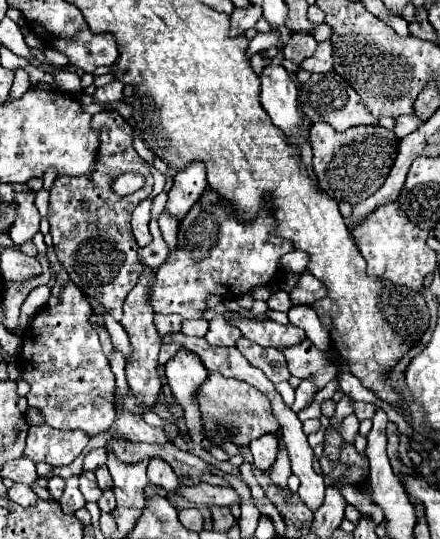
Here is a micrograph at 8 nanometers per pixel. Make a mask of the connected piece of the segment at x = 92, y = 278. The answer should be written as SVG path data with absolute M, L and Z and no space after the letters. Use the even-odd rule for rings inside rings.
M99 112L93 116L91 124L95 130L101 132L95 172L91 172L91 176L81 178L57 176L51 188L47 220L51 224L55 254L63 268L69 272L71 282L83 294L97 296L97 300L113 314L113 318L121 320L125 296L137 284L139 272L143 272L143 264L137 258L139 246L131 232L131 214L135 206L151 194L153 176L141 164L141 158L131 144L133 128L117 112ZM125 172L143 174L145 186L129 196L119 196L111 186L115 178ZM79 196L87 196L87 200L91 200L91 208L87 212L79 208Z

